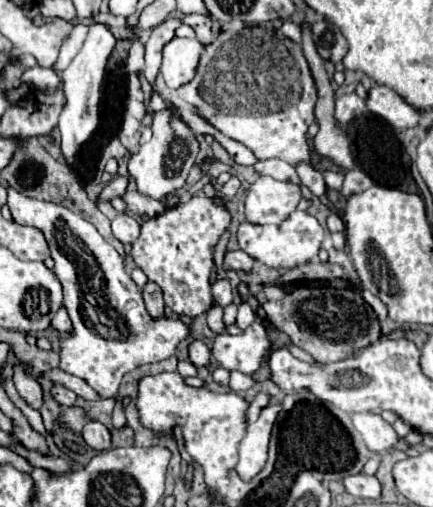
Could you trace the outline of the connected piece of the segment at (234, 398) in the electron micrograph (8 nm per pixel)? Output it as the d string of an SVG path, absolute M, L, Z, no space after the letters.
M162 372L158 376L142 378L138 386L136 400L140 422L156 432L172 430L172 426L182 426L186 438L186 450L194 462L198 462L204 470L204 478L210 490L214 490L216 480L230 472L238 462L238 442L246 434L246 410L248 402L236 394L226 392L224 396L212 396L212 392L204 388L190 388L184 384L178 372Z

